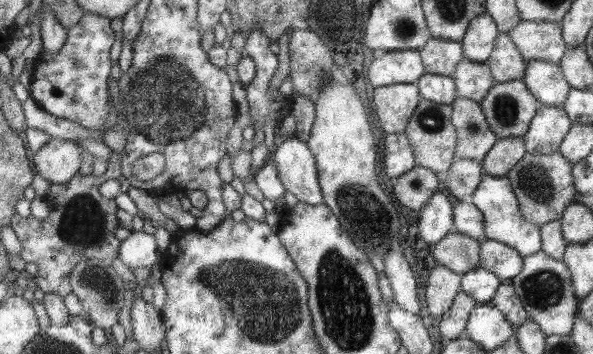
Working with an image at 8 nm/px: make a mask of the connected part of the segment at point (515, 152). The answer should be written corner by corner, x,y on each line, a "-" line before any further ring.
521,137
497,140
495,147
482,161
485,175
505,177
524,157
528,155
527,146

